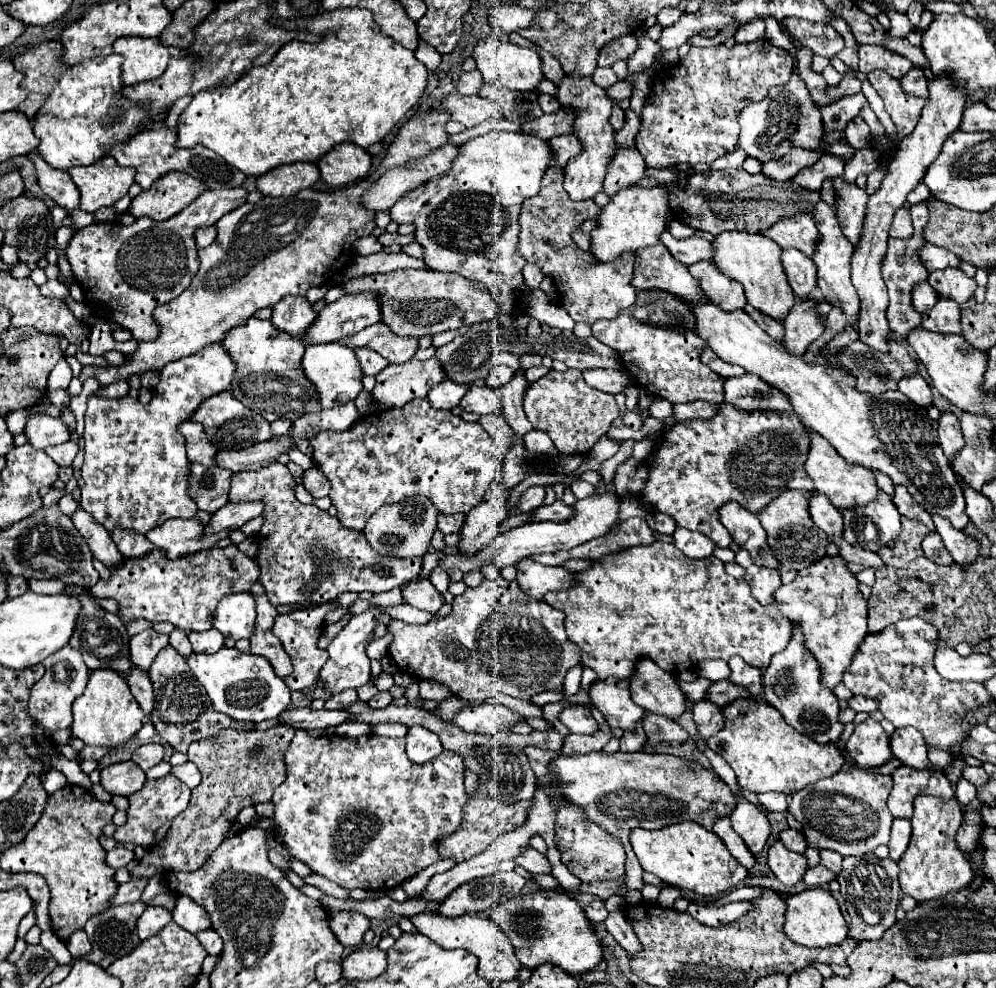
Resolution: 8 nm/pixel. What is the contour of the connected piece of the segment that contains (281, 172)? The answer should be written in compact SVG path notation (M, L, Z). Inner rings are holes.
M311 162L283 164L267 174L257 176L257 190L263 196L291 196L299 190L311 188L319 180L319 170Z

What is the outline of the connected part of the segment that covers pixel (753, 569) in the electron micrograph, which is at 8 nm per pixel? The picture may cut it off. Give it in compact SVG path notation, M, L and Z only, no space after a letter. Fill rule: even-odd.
M739 550L735 554L737 564L741 564L747 574L745 574L745 582L751 586L751 594L757 602L761 604L771 604L771 594L781 586L781 578L777 570L769 570L769 568L759 568L751 562L747 550Z

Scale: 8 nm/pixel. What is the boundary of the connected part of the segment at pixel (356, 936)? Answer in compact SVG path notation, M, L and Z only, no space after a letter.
M335 912L329 918L329 926L343 946L359 948L363 944L363 934L369 930L369 918L361 912Z

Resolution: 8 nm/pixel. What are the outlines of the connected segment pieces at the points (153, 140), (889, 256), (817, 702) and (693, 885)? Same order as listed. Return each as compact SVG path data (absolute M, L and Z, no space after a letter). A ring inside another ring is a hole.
M161 126L155 130L145 130L141 134L135 134L125 146L115 146L111 156L117 160L119 166L131 166L137 170L135 174L135 182L145 190L149 188L157 178L161 178L167 172L185 172L197 180L201 180L203 184L207 184L207 188L211 190L219 190L219 188L237 188L241 186L247 176L243 172L239 172L235 166L227 164L223 158L219 158L215 152L203 148L203 146L195 146L195 148L177 148L177 130L169 128L169 126Z
M919 202L919 204L913 204L909 208L911 212L911 220L913 220L913 236L909 240L895 240L895 238L889 238L889 244L887 244L887 254L883 256L883 262L881 262L881 274L883 274L883 280L889 288L889 308L887 308L887 320L889 320L889 328L901 336L901 338L907 338L907 334L911 330L917 330L921 326L921 314L913 308L913 302L911 302L911 290L919 284L919 282L925 282L929 278L929 270L923 266L921 258L919 258L919 250L927 244L925 238L923 238L923 230L929 222L929 210L927 210L927 202Z
M793 628L793 638L789 646L779 652L763 674L763 696L765 700L781 712L785 722L799 730L801 734L809 736L815 742L837 742L839 734L843 732L843 724L837 720L839 704L831 690L821 686L821 668L817 660L807 652L803 646L803 636L799 630Z
M679 822L661 830L635 828L631 832L631 846L645 872L653 872L671 886L693 890L705 898L723 894L747 878L747 868L731 858L723 840L695 822Z

